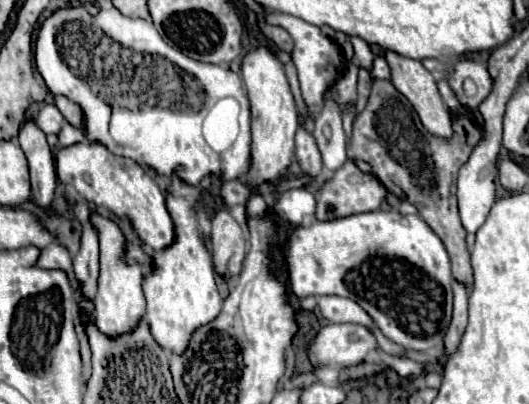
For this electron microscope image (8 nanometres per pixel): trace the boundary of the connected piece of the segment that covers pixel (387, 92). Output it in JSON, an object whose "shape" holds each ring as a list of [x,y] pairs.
{"shape":[[[375,80],[371,84],[371,94],[365,110],[353,122],[353,136],[347,154],[351,160],[365,160],[389,192],[417,206],[421,220],[425,220],[427,226],[445,244],[445,250],[451,258],[453,278],[465,284],[467,290],[471,290],[473,270],[465,244],[467,232],[457,212],[455,182],[457,170],[461,168],[461,164],[465,164],[471,150],[481,138],[481,128],[469,112],[451,114],[451,120],[453,136],[449,140],[429,134],[411,102],[401,92],[397,92],[389,80]]]}

